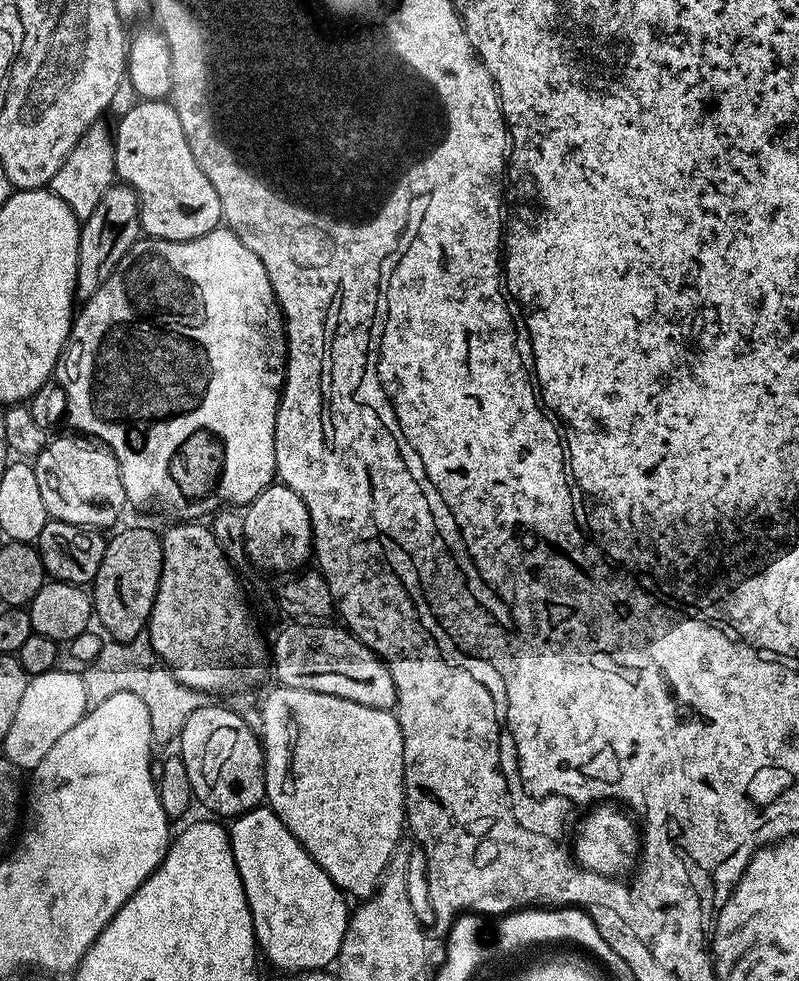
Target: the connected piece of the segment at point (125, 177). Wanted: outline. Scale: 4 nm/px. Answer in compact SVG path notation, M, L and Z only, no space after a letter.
M141 99L117 124L114 124L114 162L117 177L133 188L140 203L140 231L153 240L193 240L210 234L221 227L224 211L218 202L218 190L210 186L210 178L202 174L196 156L190 150L190 142L182 130L182 122L176 109L167 99Z

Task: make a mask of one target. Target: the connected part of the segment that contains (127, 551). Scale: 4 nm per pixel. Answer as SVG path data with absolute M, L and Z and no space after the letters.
M124 528L117 536L109 535L104 545L102 566L98 566L98 574L90 585L92 607L95 619L109 632L111 639L116 642L137 639L147 629L148 620L152 617L152 607L160 585L160 571L164 545L161 537L156 536L148 528Z

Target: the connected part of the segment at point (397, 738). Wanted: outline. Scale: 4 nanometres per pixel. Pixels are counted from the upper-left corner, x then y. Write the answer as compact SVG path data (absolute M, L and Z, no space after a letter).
M275 686L260 700L260 724L258 732L262 737L264 750L264 795L267 807L282 818L286 830L298 838L298 842L332 881L340 887L341 892L349 897L367 898L376 891L384 869L388 867L396 845L401 843L403 832L406 832L406 809L404 807L404 745L402 730L396 721L395 711L374 706L362 706L362 702L350 702L346 698L334 698L334 694L318 694L310 690L294 690Z

